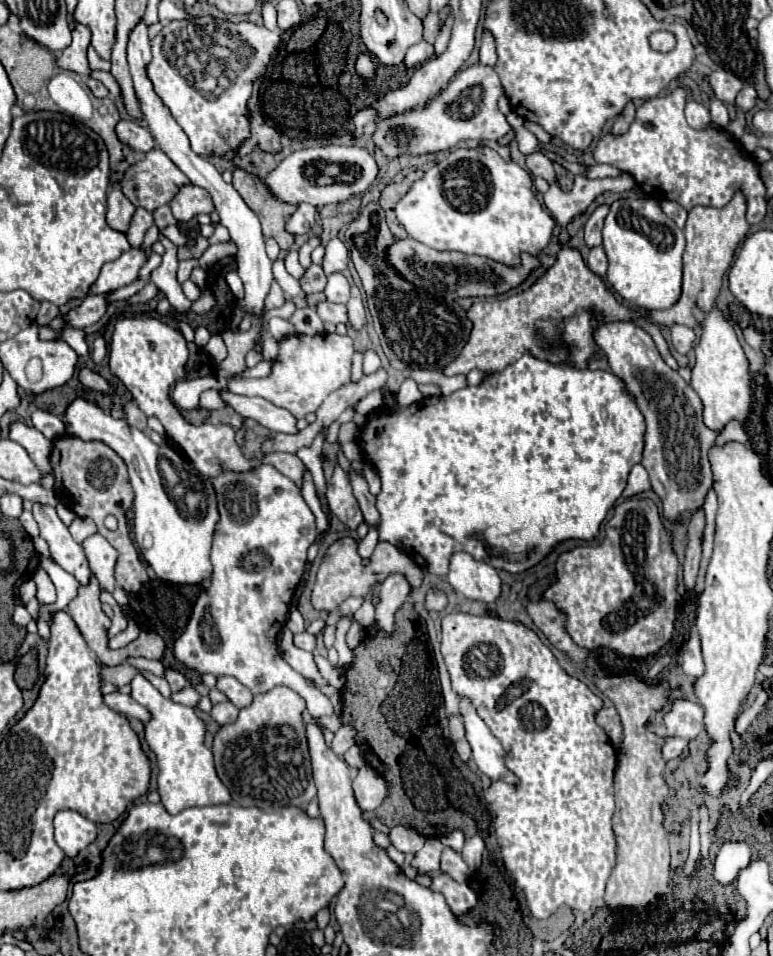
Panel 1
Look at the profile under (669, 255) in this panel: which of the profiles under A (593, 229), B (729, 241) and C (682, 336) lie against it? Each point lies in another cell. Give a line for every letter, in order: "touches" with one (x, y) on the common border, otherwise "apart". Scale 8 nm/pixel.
A: touches (603, 225)
B: touches (682, 277)
C: apart

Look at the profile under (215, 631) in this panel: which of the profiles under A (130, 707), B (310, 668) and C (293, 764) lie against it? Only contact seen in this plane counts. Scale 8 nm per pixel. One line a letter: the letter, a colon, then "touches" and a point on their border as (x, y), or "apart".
A: apart
B: touches (287, 661)
C: touches (286, 686)

